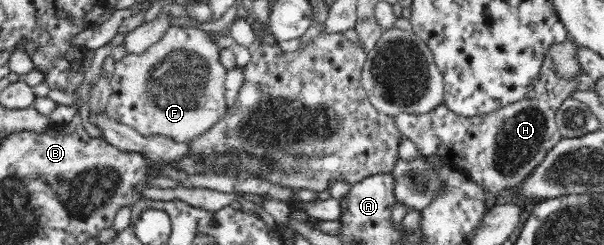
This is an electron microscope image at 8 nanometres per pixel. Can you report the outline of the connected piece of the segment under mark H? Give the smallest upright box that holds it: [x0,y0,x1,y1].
[393,55,585,195]

